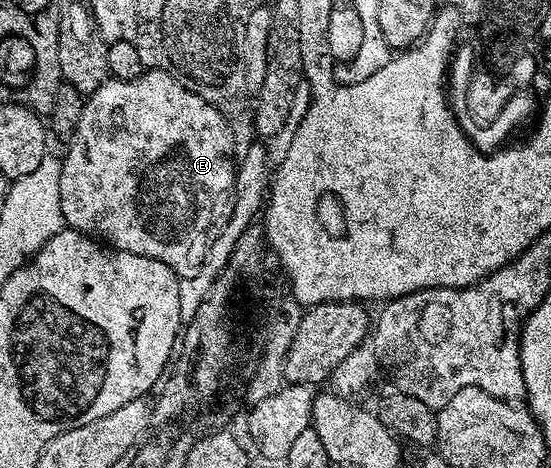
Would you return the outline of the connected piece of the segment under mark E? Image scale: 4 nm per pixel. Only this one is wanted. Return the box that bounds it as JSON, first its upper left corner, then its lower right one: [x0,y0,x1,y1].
[57,69,238,279]

